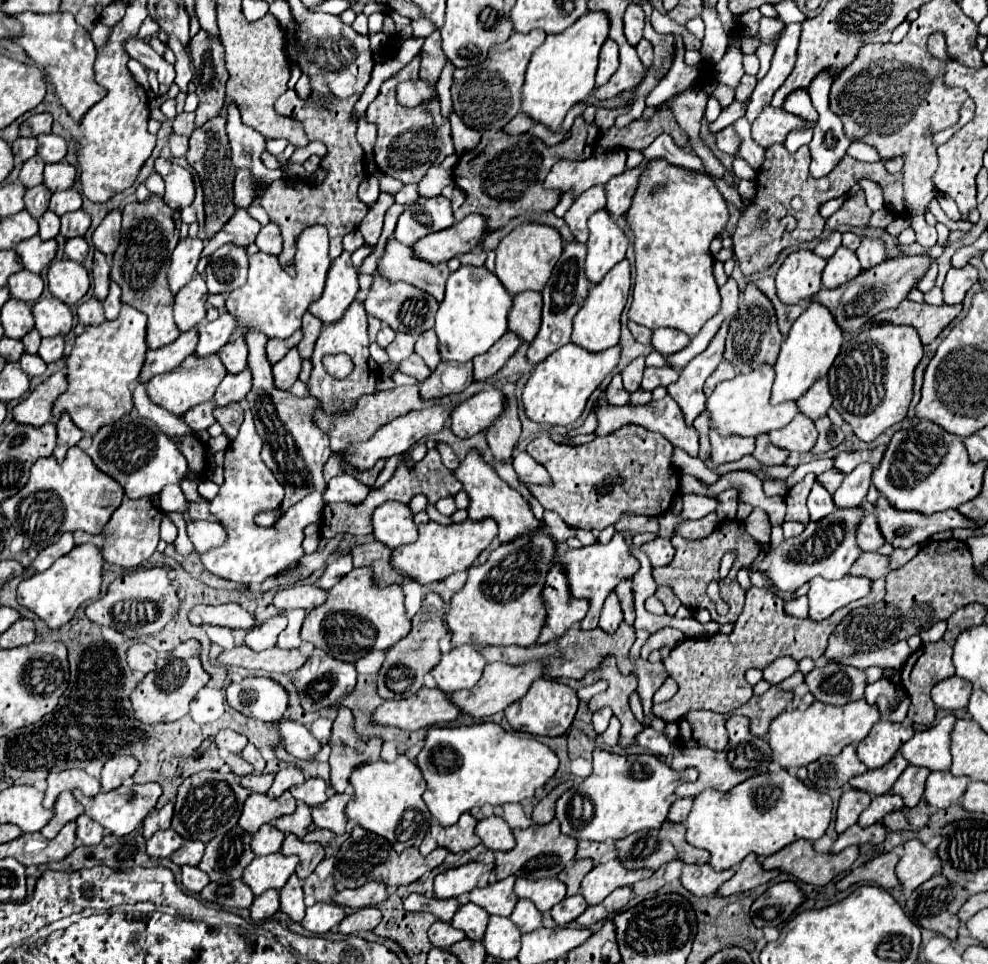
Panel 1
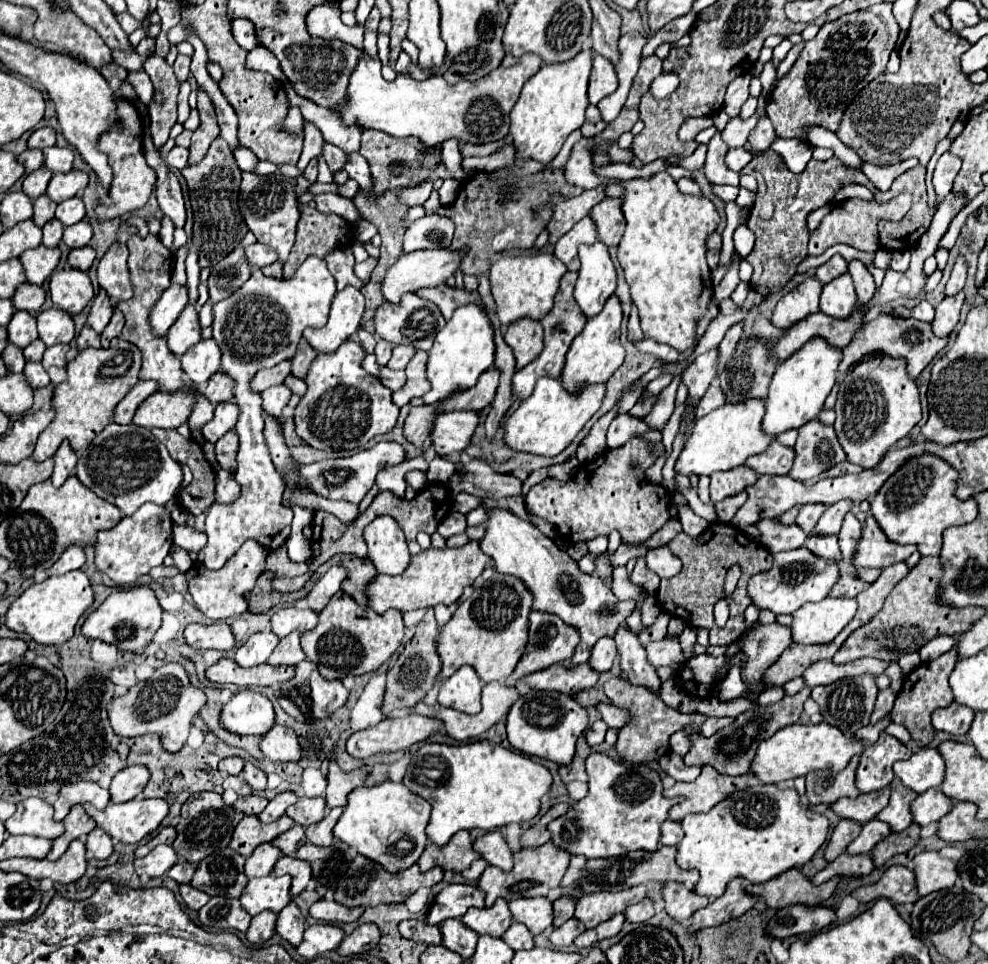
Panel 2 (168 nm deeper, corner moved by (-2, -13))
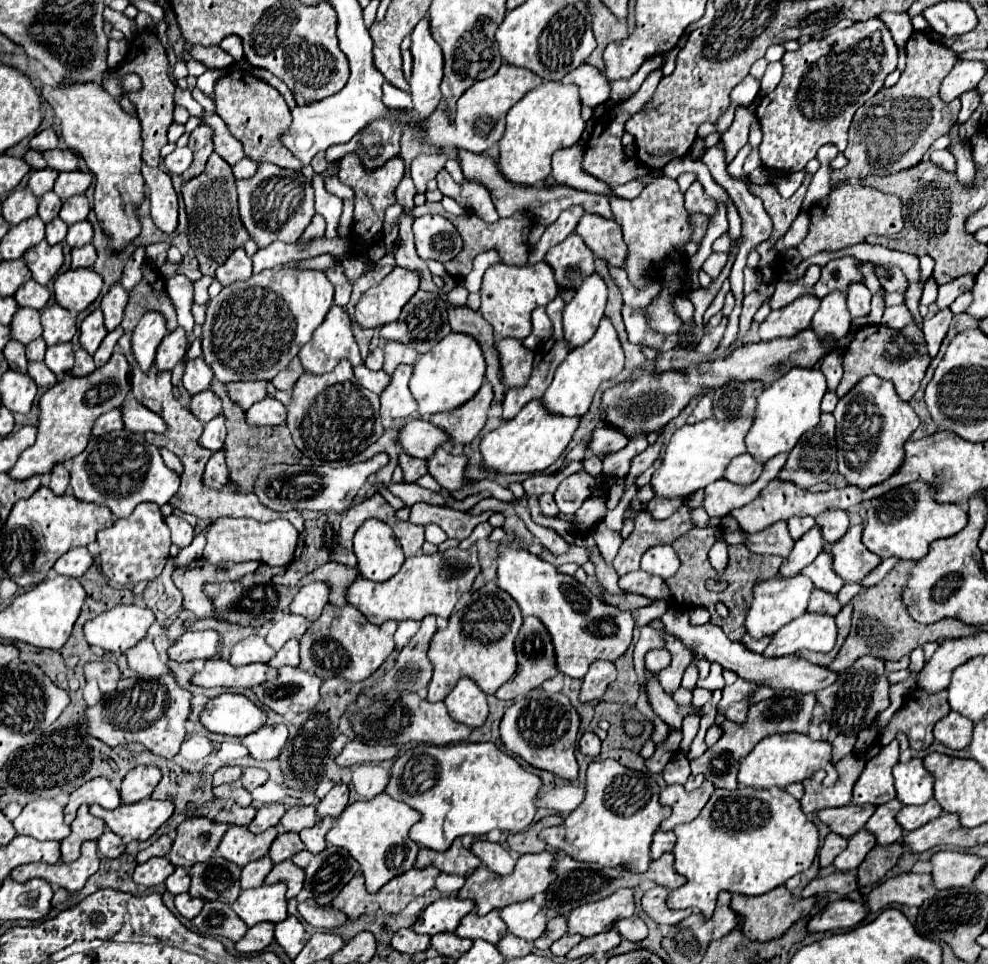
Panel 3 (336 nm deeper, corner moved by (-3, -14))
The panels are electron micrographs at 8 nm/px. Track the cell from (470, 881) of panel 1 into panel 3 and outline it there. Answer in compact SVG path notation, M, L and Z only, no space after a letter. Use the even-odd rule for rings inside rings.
M442 897L422 911L422 915L412 925L412 929L416 933L426 933L426 935L452 933L456 931L460 919L468 915L472 909L474 909L474 903L470 899Z

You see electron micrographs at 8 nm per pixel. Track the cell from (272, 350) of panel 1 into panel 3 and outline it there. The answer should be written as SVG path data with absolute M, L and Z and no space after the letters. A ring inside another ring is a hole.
M238 381L226 383L226 391L232 403L236 403L242 411L248 411L254 403L266 397L268 381Z

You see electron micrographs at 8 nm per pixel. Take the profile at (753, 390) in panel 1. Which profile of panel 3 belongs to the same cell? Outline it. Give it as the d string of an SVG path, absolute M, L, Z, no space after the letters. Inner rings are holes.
M704 419L696 425L680 427L666 445L662 465L650 479L654 495L660 499L686 499L694 491L704 489L708 483L720 479L724 475L724 467L728 467L734 457L744 453L744 435L750 427L752 419L734 419L734 423Z

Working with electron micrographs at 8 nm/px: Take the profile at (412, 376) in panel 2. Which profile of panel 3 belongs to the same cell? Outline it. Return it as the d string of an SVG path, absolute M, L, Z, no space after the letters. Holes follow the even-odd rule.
M400 365L390 375L388 387L380 393L380 417L402 419L416 411L416 401L408 389L408 381L412 375L412 365Z

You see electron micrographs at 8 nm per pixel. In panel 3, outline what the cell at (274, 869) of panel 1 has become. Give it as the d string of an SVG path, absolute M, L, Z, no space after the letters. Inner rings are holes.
M284 883L260 885L256 889L242 891L240 897L232 903L234 913L248 925L256 923L280 923L288 917L286 911L286 887Z

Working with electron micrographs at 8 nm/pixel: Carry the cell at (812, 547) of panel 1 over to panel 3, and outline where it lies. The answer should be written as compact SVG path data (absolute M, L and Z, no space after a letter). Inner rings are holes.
M802 573L792 579L774 577L774 579L758 583L754 587L754 601L752 601L752 607L746 617L746 633L750 633L752 639L762 639L762 637L774 635L780 627L784 627L786 623L790 623L792 619L800 617L806 611L812 589L814 589L812 583L808 583L808 579L804 579Z

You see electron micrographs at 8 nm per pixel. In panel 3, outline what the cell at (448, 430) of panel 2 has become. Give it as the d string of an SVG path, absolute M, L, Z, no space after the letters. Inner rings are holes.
M414 419L400 427L396 435L396 443L402 447L406 455L428 459L428 455L432 455L436 447L446 443L446 437L444 431L434 427L430 421Z

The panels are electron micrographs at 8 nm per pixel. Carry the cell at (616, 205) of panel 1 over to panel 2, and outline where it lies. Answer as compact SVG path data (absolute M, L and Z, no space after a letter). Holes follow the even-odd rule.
M605 198L591 210L591 218L595 218L595 224L597 224L599 240L607 246L617 246L625 230L621 204L623 204L623 198Z

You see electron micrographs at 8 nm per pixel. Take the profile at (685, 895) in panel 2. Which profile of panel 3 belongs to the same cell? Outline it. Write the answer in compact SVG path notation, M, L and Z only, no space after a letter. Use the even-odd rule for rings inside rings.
M652 887L642 897L642 911L658 925L676 925L692 913L688 909L682 909L682 911L668 909L664 905L664 897L668 897L668 889L664 887Z

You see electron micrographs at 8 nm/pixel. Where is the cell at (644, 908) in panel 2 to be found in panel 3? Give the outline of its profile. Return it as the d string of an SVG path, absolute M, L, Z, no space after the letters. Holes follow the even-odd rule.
M622 919L620 923L616 923L616 929L620 931L620 935L624 937L624 939L628 939L628 941L634 941L634 943L638 943L638 941L642 941L646 935L648 935L648 929L646 929L646 925L644 925L644 921L642 919Z

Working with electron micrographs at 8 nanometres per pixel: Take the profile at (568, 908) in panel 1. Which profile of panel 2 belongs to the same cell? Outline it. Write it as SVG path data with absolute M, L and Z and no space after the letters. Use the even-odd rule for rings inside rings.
M571 918L571 920L567 920L563 926L553 928L551 934L549 934L549 940L551 940L551 944L553 944L555 948L565 948L565 946L569 946L583 930L585 930L583 922L579 922L577 918Z

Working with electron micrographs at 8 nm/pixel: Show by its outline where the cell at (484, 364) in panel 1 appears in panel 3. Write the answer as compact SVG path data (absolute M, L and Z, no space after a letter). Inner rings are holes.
M484 381L480 391L472 397L472 403L464 403L464 407L460 407L460 411L452 411L452 415L432 415L430 421L448 435L452 445L466 445L482 431L492 399L492 385Z

